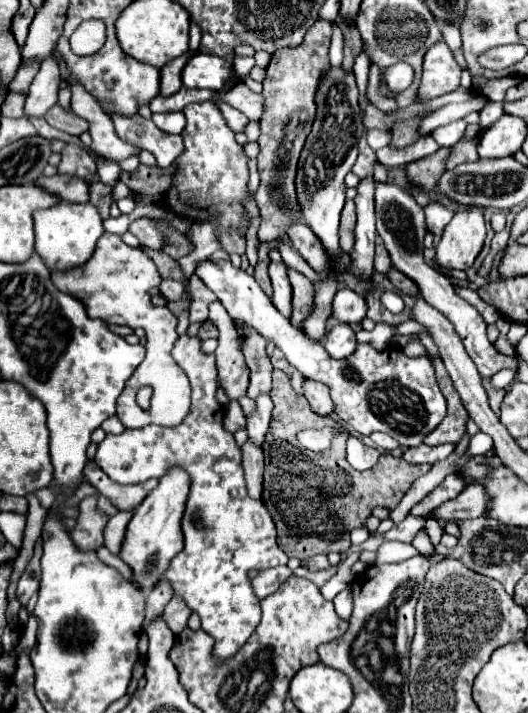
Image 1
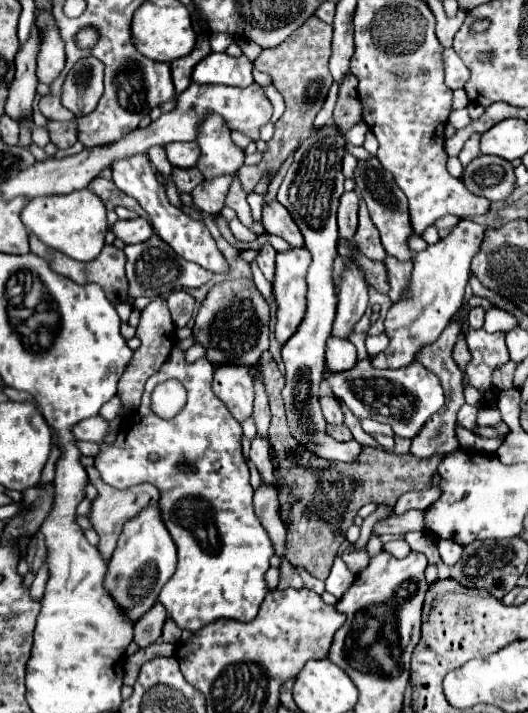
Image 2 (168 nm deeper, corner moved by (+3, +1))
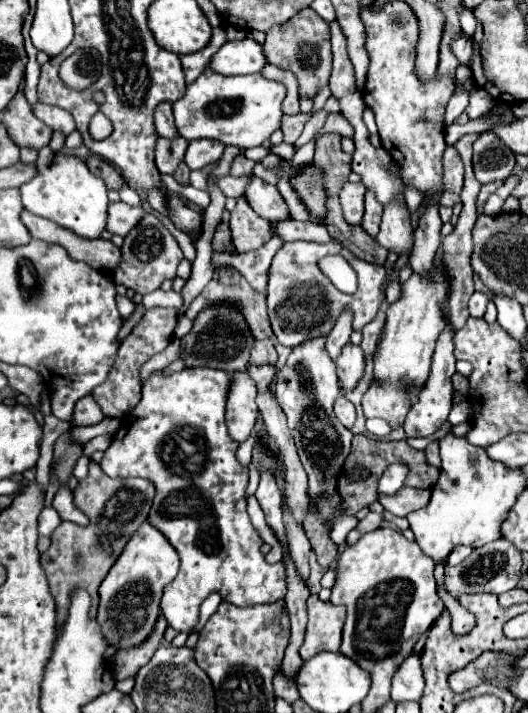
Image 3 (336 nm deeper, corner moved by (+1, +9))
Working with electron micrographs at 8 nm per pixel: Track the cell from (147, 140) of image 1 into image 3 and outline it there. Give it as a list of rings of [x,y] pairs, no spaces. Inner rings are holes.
[[[193,140],[193,142],[189,142],[187,154],[185,154],[185,164],[191,170],[203,168],[207,164],[217,162],[223,156],[223,150],[225,150],[225,144],[221,144],[217,140]]]

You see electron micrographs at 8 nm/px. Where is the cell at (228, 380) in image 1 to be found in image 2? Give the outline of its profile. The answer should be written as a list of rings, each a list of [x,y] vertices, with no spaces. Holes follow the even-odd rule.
[[[217,364],[213,378],[215,396],[229,408],[229,412],[243,422],[253,412],[253,378],[247,366]]]

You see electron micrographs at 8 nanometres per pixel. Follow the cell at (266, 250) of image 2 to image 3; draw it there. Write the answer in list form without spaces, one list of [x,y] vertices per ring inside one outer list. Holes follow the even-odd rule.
[[[245,198],[237,200],[229,224],[233,232],[233,242],[239,252],[255,250],[271,238],[271,224],[261,216],[257,216]]]

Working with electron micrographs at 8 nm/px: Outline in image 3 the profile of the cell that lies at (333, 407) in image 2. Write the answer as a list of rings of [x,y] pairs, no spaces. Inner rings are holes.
[[[339,396],[337,402],[335,402],[335,416],[339,418],[339,422],[341,422],[345,428],[351,428],[351,426],[355,424],[357,412],[355,412],[355,406],[353,406],[345,396]]]

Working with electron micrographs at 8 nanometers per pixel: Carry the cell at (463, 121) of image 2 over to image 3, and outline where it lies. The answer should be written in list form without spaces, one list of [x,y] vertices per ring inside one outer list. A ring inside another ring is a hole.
[[[475,88],[473,96],[469,96],[469,106],[467,106],[467,116],[474,120],[485,116],[487,112],[491,112],[497,106],[497,100],[493,100],[483,88]]]

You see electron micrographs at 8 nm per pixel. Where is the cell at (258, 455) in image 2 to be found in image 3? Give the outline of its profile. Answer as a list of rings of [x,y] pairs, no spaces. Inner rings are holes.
[[[267,472],[261,476],[259,488],[255,492],[255,498],[259,500],[261,510],[265,512],[265,520],[267,524],[273,528],[283,552],[287,548],[287,536],[285,536],[285,524],[283,524],[283,512],[281,512],[281,490],[275,482],[273,476],[269,476]]]

